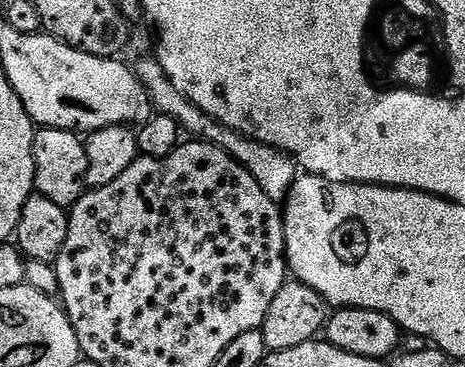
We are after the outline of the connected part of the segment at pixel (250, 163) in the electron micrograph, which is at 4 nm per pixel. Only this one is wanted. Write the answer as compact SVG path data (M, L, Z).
M156 59L140 62L139 65L136 65L136 72L139 80L146 86L153 108L155 105L158 108L155 110L161 116L176 119L178 126L185 132L186 129L190 132L187 134L191 138L210 141L213 145L219 145L225 153L232 155L232 159L236 159L246 168L248 175L252 175L252 179L256 179L256 183L260 183L260 187L264 191L264 195L268 195L268 199L279 203L285 202L286 196L290 193L290 188L294 185L294 180L300 176L300 170L294 164L294 158L283 153L281 149L273 149L271 145L260 143L244 133L232 131L228 127L224 127L219 121L209 117L204 111L200 111L200 107L196 107L183 93L176 91L172 79L168 79L164 67L160 67L160 63Z

